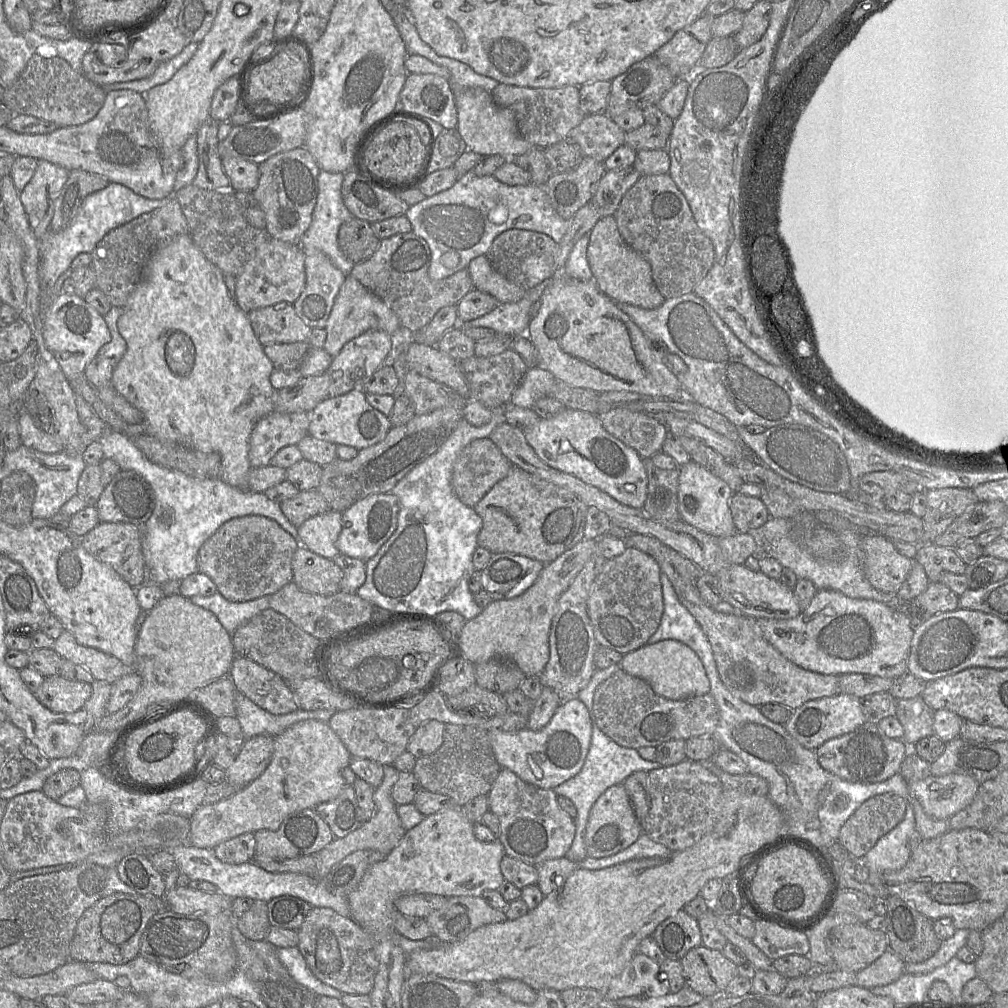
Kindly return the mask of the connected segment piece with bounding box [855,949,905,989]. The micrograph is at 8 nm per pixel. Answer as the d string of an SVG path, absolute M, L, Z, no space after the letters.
M887 949L873 963L856 973L855 985L867 989L885 986L896 981L904 973L904 961Z

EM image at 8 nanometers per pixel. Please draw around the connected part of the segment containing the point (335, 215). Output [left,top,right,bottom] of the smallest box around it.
[296,170,354,276]

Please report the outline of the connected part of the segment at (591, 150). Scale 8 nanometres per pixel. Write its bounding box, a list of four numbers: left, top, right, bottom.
[569,112,625,162]

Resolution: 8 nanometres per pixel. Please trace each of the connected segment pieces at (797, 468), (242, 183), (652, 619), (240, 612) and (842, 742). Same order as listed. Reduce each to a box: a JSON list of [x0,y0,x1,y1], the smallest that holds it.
[[737,425,851,494],[221,157,259,192],[587,547,664,654],[188,592,270,635],[815,723,906,784]]

